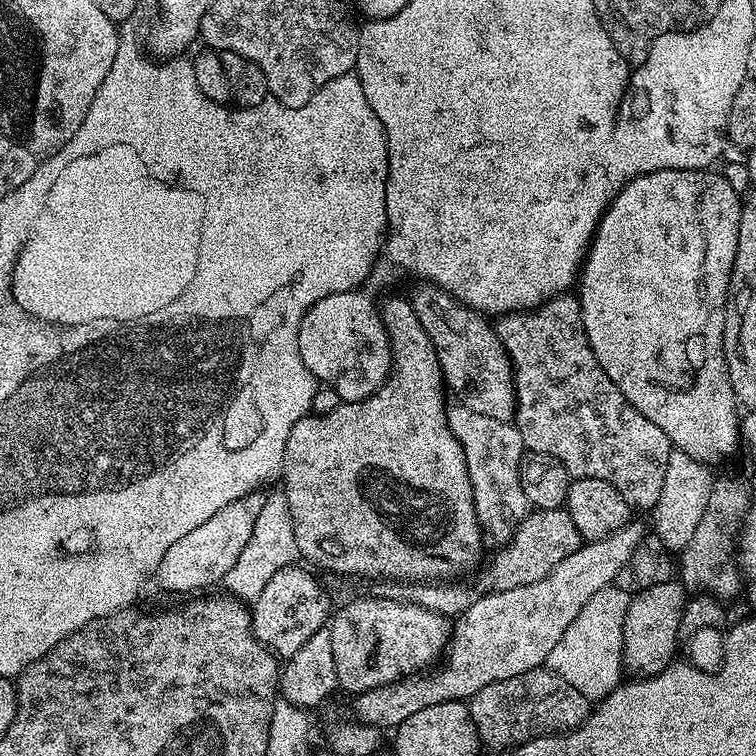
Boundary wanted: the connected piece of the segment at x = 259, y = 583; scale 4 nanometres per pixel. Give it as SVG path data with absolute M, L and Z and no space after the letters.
M268 498L262 507L258 520L254 523L254 532L242 550L238 560L224 575L223 587L241 602L255 602L262 594L266 582L278 574L280 568L291 568L297 563L300 551L298 542L294 542L294 522L290 518L290 506L283 498Z

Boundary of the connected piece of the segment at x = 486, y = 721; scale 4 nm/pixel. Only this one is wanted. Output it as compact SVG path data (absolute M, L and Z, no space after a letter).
M541 666L526 670L526 674L514 674L514 678L502 678L502 682L490 682L490 686L482 686L482 690L472 697L470 707L472 721L481 741L503 750L525 744L539 736L571 732L587 718L590 700L558 673Z

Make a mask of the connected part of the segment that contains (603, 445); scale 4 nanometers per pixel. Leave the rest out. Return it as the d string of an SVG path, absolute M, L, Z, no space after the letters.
M561 294L544 301L538 308L509 312L499 317L494 327L514 365L514 423L529 453L552 456L567 466L573 477L601 480L612 484L627 498L629 505L640 508L655 505L658 486L666 478L666 462L673 446L670 438L650 418L646 418L622 394L606 374L584 333L580 302L575 295Z

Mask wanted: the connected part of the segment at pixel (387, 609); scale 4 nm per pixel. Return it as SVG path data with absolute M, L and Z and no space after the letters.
M364 596L361 600L352 600L345 608L335 609L330 620L330 642L334 642L334 670L336 683L341 689L359 694L386 686L403 676L425 671L443 657L450 635L450 624L439 612L413 604L407 599L383 600L380 596Z

